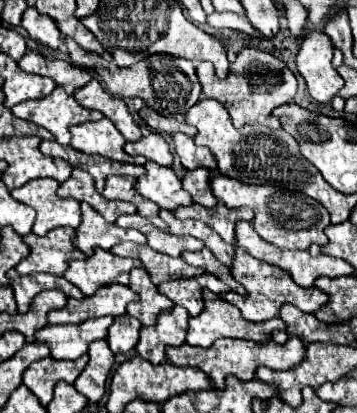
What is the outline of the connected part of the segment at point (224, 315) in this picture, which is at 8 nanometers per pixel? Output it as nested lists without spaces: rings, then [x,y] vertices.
[[[205,291],[203,299],[205,299],[203,313],[189,319],[189,329],[187,329],[187,343],[189,345],[209,347],[209,345],[213,345],[215,339],[221,339],[221,337],[237,337],[237,339],[249,339],[249,341],[255,341],[255,343],[265,343],[265,341],[271,339],[273,331],[285,329],[285,323],[279,317],[269,319],[269,321],[261,321],[261,323],[245,321],[245,317],[241,317],[241,311],[235,305],[227,303],[225,299],[221,299],[219,295],[211,293],[211,291]]]

